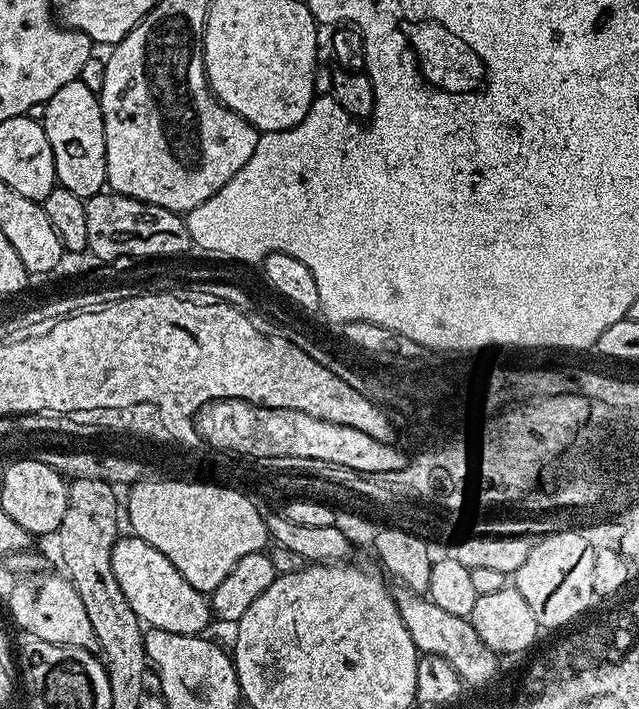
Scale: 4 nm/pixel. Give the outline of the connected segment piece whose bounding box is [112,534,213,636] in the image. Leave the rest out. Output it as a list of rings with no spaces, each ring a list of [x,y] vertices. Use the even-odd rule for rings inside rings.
[[[121,535],[112,547],[112,573],[118,578],[118,586],[122,586],[122,594],[126,594],[126,602],[130,602],[136,617],[148,628],[170,630],[170,634],[201,635],[208,620],[213,619],[209,597],[194,590],[166,554],[147,544],[141,536],[127,535]]]

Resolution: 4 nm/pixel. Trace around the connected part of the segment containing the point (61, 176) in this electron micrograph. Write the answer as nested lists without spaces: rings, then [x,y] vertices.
[[[79,78],[66,82],[66,86],[48,100],[42,123],[46,138],[50,138],[50,150],[54,150],[59,187],[85,198],[105,191],[108,179],[106,138],[99,95],[90,91]]]

